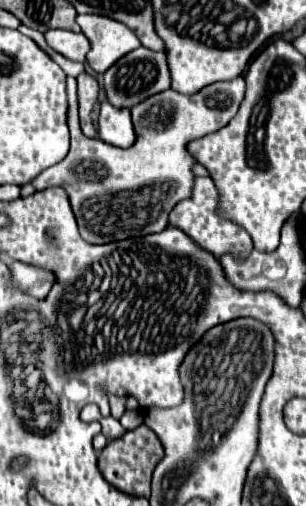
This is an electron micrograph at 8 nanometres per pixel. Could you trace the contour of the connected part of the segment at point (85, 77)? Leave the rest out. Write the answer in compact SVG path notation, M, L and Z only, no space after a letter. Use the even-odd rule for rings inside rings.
M80 74L78 76L78 102L80 102L80 126L82 132L90 138L96 138L98 132L94 128L92 122L92 110L98 104L98 94L100 94L100 86L96 82L96 78L92 78L90 74Z

